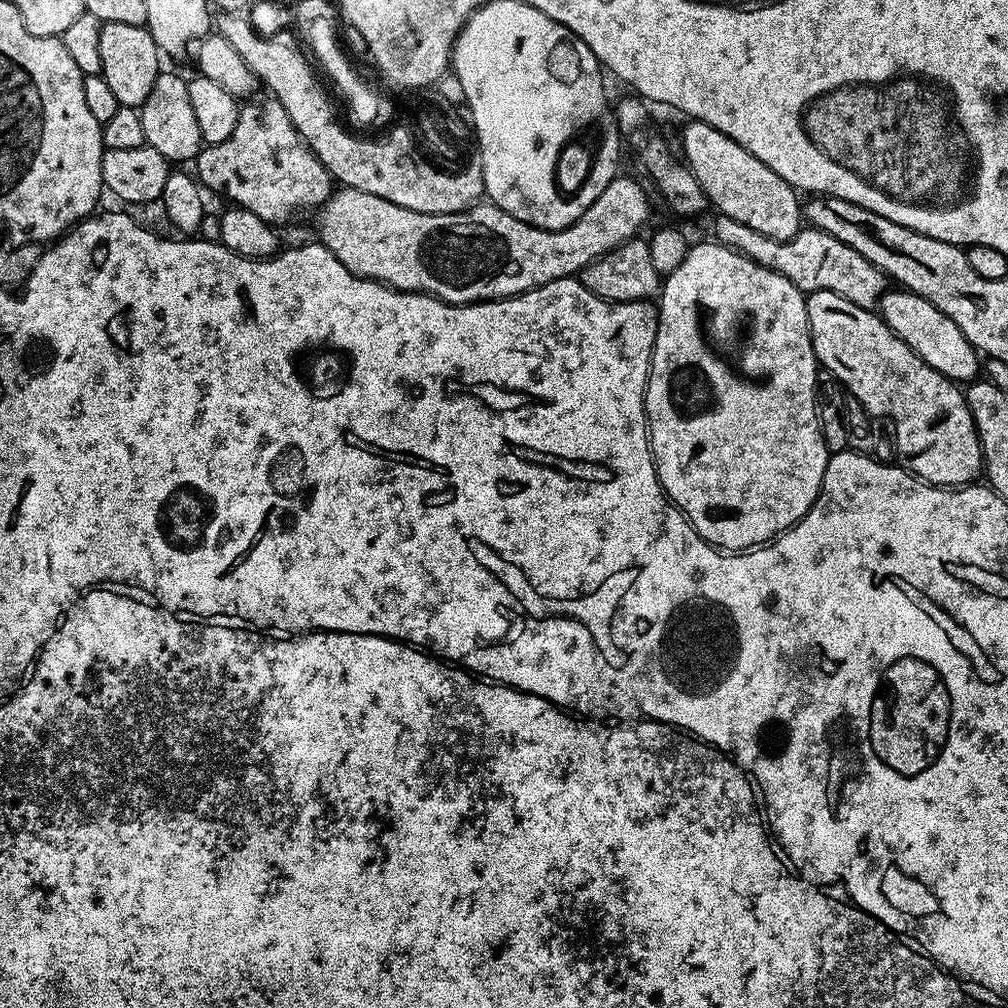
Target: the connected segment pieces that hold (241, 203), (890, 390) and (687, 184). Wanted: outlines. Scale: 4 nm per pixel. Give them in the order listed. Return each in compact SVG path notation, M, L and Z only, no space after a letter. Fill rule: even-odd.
M271 98L255 100L248 102L253 104L245 103L241 107L238 126L234 128L234 134L226 138L226 142L201 147L194 161L194 172L209 193L217 192L235 207L258 214L258 218L268 224L281 226L280 224L286 223L295 212L304 212L307 208L316 210L321 204L325 204L334 191L334 181L332 175L322 166L320 159L308 149L282 105Z
M830 290L809 292L806 299L819 367L834 373L869 416L879 418L885 412L892 419L899 467L942 488L979 481L984 455L965 393L938 370L926 366L875 311L854 306L854 302L846 302L846 298Z
M627 94L620 101L615 101L616 120L621 124L619 127L626 133L626 144L632 147L632 152L636 155L636 160L640 163L640 168L656 183L658 191L664 195L664 200L680 216L700 216L704 211L709 211L710 205L708 195L698 186L694 174L688 165L676 160L668 153L668 146L663 138L652 128L640 128L648 120L649 105L641 97L635 94ZM624 128L625 129L624 129ZM628 131L628 136L627 132Z

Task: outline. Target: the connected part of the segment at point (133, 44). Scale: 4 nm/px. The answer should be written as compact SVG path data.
M126 22L102 23L100 40L102 70L100 75L106 78L114 98L118 98L121 108L139 109L150 98L154 82L160 76L162 53L154 38L145 26L126 26Z

